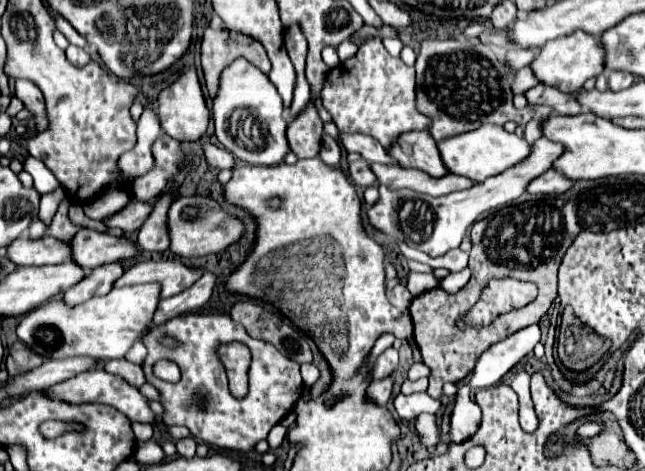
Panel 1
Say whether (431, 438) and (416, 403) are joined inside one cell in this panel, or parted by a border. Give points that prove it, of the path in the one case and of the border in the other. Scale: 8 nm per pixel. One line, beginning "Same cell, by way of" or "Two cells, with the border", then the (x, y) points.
Two cells, with the border (413, 425), (414, 421), (420, 415), (424, 415), (426, 413), (437, 415)

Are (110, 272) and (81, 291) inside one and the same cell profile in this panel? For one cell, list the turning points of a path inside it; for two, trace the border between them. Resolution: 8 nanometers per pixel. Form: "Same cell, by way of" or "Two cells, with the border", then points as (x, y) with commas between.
Same cell, by way of (96, 281)

